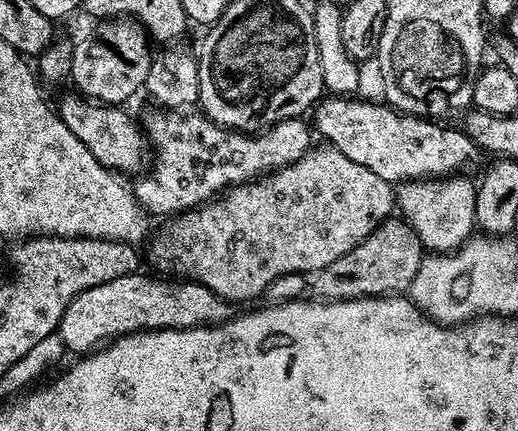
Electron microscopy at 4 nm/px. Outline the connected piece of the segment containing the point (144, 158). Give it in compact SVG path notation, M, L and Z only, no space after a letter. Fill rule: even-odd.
M70 90L70 93L56 104L56 111L59 118L92 150L92 158L100 162L104 167L113 170L118 174L126 172L138 172L148 164L148 141L146 133L137 119L133 120L126 108L112 104L97 103L77 91Z

